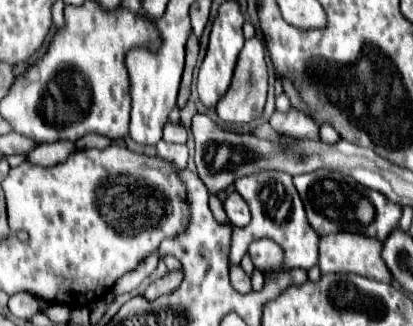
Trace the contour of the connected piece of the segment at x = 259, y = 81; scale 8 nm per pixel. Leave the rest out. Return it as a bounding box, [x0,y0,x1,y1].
[216,38,268,124]

